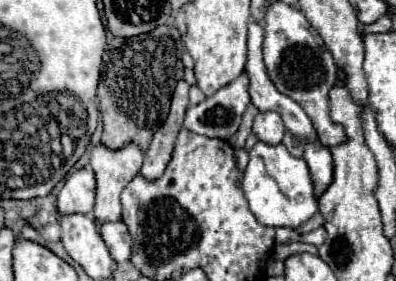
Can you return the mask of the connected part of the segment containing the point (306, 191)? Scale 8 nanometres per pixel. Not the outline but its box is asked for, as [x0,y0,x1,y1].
[243,141,317,227]

